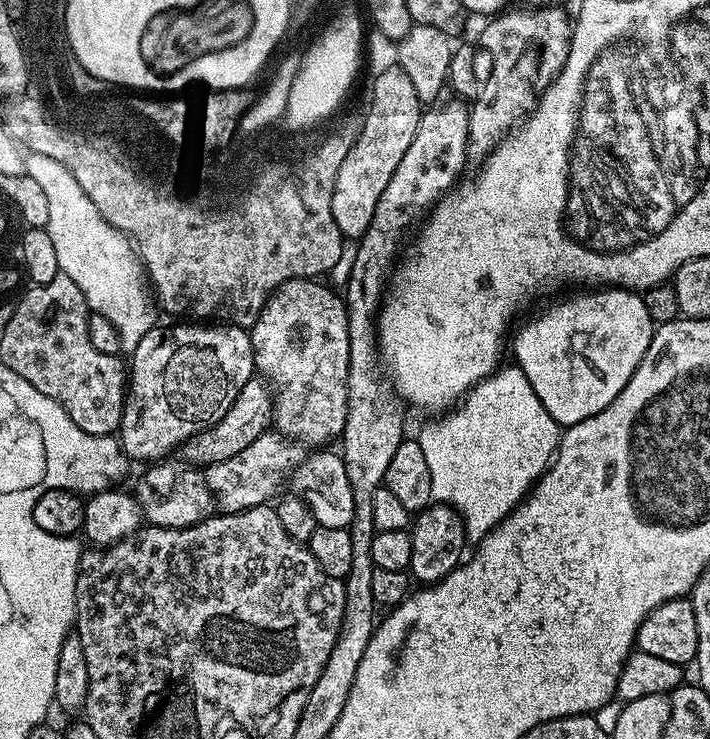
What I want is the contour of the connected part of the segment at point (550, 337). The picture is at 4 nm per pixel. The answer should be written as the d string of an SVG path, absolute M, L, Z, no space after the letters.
M604 286L599 290L588 290L585 296L572 296L569 300L560 300L549 306L545 312L528 320L515 332L510 340L510 352L516 355L515 367L526 374L530 386L534 386L534 394L550 410L550 418L554 418L562 426L577 424L586 418L594 418L630 382L634 370L646 358L646 350L650 350L654 321L650 318L650 310L646 310L646 302L639 291L631 288Z

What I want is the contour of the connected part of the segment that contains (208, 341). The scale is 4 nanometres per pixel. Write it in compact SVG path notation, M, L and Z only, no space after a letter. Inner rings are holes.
M176 322L173 328L163 328L157 326L149 330L142 338L142 342L138 342L138 346L130 354L130 371L126 376L126 395L124 397L124 413L122 414L122 422L120 423L120 431L118 439L120 447L127 454L129 461L148 460L144 462L160 462L165 458L171 457L172 452L179 449L190 439L196 432L200 432L203 428L209 428L211 424L216 424L226 414L226 410L230 410L230 406L234 406L234 402L238 398L238 394L242 394L242 386L246 386L248 380L253 379L254 369L254 350L252 349L252 338L249 329L239 327L235 324L227 322Z

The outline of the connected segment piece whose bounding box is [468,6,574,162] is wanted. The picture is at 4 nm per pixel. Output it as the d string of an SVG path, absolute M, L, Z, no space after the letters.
M521 7L521 12L509 11L489 19L480 36L480 44L492 55L492 73L480 89L478 99L470 104L470 134L468 135L468 159L472 162L483 162L490 153L504 141L509 132L523 124L532 112L540 105L540 99L552 85L552 79L562 70L572 45L573 17L568 16L564 8Z

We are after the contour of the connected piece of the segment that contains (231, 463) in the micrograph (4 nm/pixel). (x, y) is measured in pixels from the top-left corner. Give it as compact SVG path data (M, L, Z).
M269 430L254 438L254 442L250 442L246 450L234 454L234 458L226 458L226 462L207 465L203 469L204 481L212 491L215 507L221 513L244 512L247 508L268 504L277 495L276 487L291 477L305 457L306 448L301 441L285 438L280 432Z

